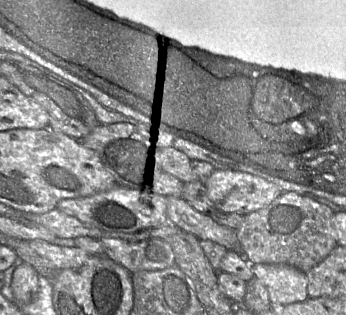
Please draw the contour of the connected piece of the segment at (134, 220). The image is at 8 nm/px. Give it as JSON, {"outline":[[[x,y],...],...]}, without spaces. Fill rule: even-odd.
{"outline":[[[114,185],[112,188],[90,196],[63,199],[56,209],[77,218],[88,227],[104,232],[135,233],[168,223],[168,197],[146,187],[124,187]]]}

